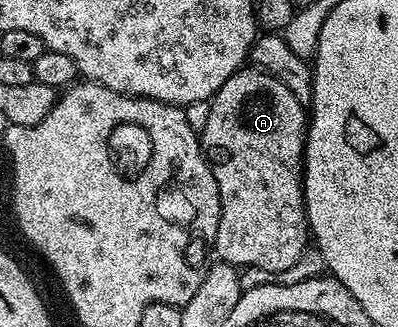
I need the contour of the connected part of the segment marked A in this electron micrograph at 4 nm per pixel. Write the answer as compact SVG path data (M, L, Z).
M241 68L212 95L208 107L210 116L206 116L206 128L199 135L220 193L215 257L237 268L253 266L266 268L266 272L282 272L310 246L308 217L304 211L306 106L274 75L259 68Z

